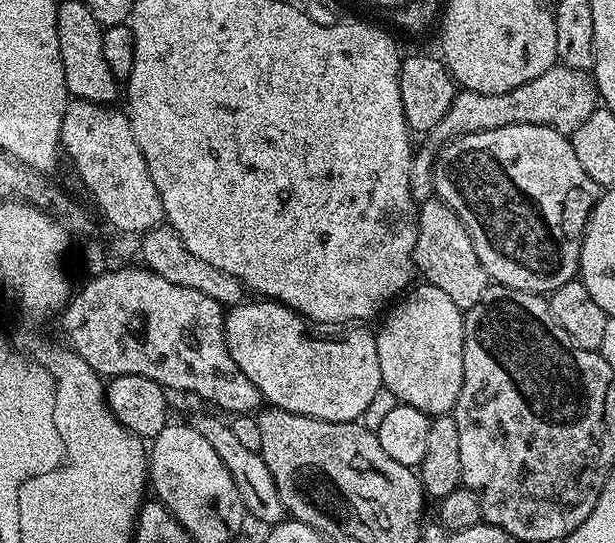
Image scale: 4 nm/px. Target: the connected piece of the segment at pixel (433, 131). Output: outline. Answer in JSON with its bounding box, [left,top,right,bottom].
[409,64,599,203]

